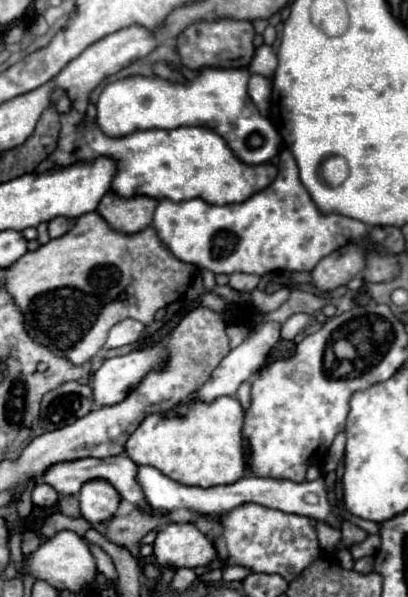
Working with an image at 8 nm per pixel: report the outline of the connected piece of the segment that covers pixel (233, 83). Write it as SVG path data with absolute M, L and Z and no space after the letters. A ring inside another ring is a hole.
M201 68L197 76L185 84L177 84L159 76L127 76L123 80L109 82L99 100L97 100L97 124L99 128L109 136L125 136L135 130L149 130L149 128L179 128L179 126L203 126L219 134L227 146L233 150L233 154L249 166L265 164L269 162L277 152L281 138L273 124L259 114L255 104L251 102L247 94L247 82L251 72L247 68Z

